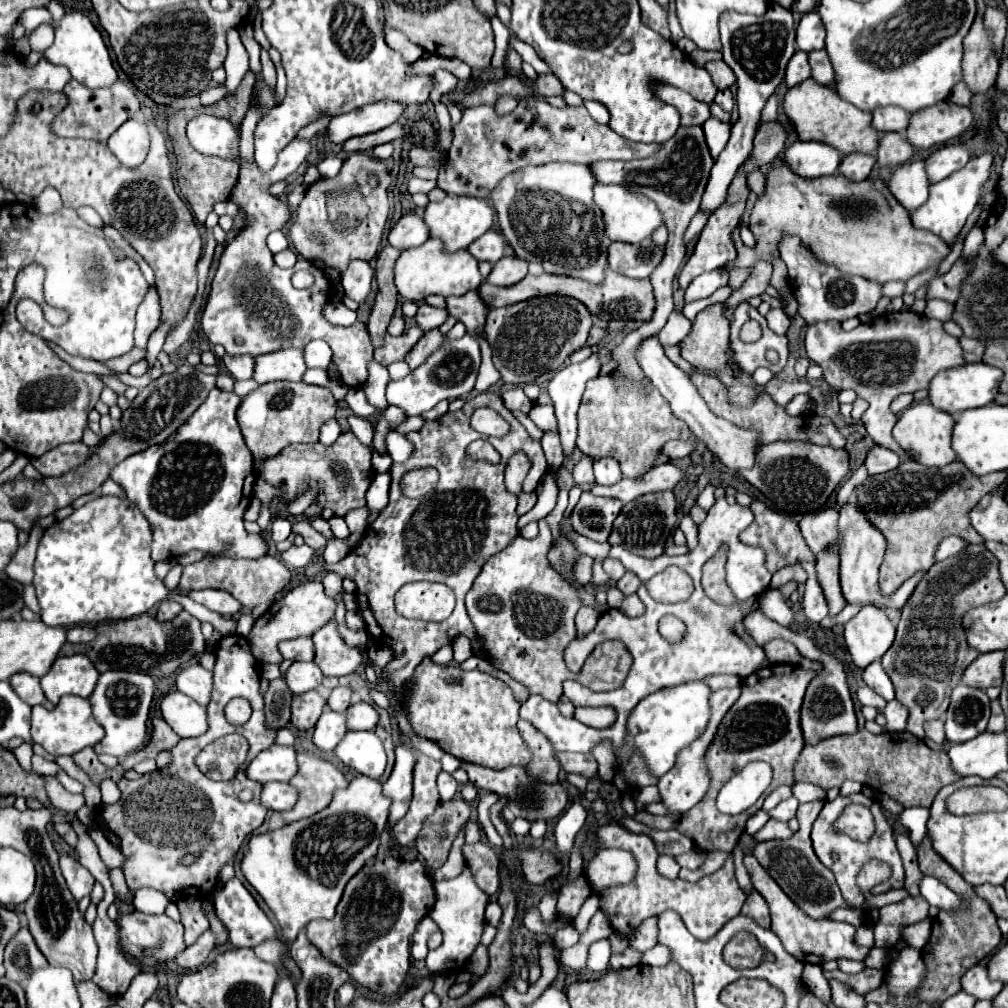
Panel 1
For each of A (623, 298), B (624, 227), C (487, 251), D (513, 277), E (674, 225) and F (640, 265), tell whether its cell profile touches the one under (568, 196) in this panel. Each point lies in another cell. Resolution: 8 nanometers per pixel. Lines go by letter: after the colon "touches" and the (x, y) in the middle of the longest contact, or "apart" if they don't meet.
A: touches (579, 277)
B: touches (600, 214)
C: touches (501, 233)
D: touches (521, 258)
E: touches (592, 173)
F: touches (606, 254)

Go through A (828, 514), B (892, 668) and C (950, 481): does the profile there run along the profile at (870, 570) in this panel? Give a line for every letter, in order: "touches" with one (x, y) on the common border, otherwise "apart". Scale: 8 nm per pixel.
A: touches (838, 528)
B: touches (913, 590)
C: touches (884, 553)

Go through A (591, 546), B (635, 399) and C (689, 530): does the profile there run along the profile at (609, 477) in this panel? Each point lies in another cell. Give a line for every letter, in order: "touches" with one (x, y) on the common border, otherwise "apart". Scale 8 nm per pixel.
A: apart
B: touches (615, 460)
C: apart

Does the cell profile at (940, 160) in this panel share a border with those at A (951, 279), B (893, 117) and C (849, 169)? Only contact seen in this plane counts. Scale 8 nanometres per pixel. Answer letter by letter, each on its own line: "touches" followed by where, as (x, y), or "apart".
A: apart
B: apart
C: apart

